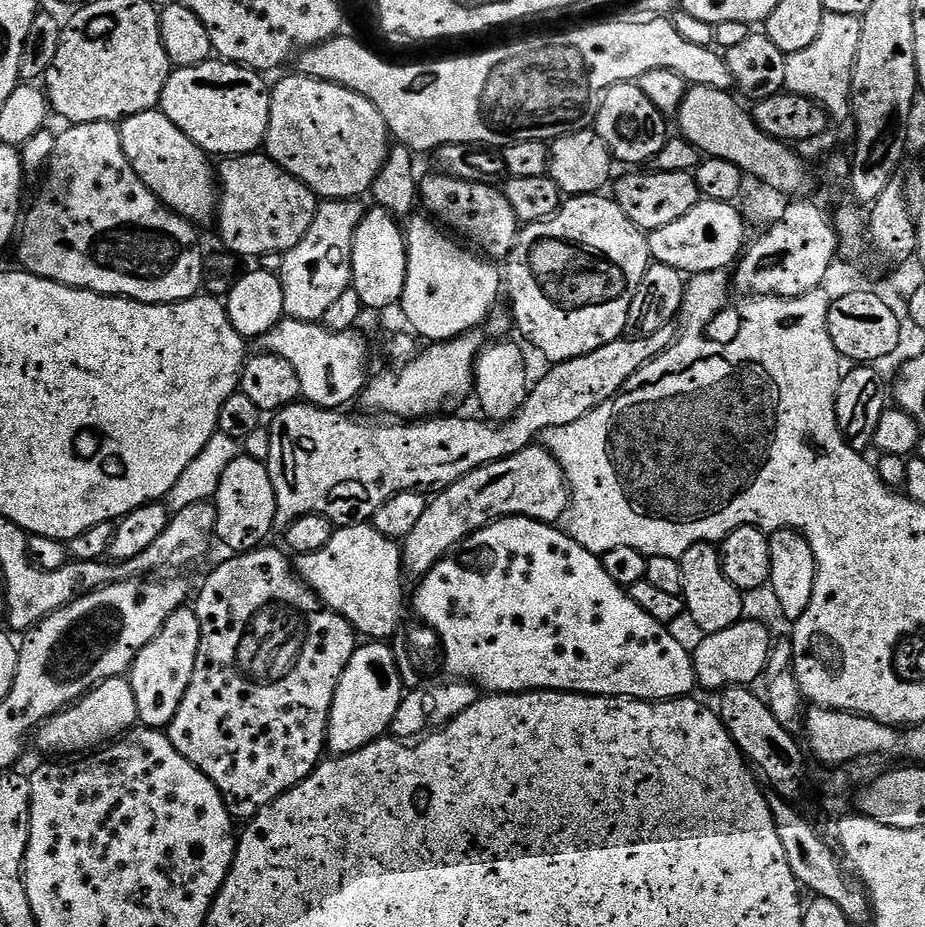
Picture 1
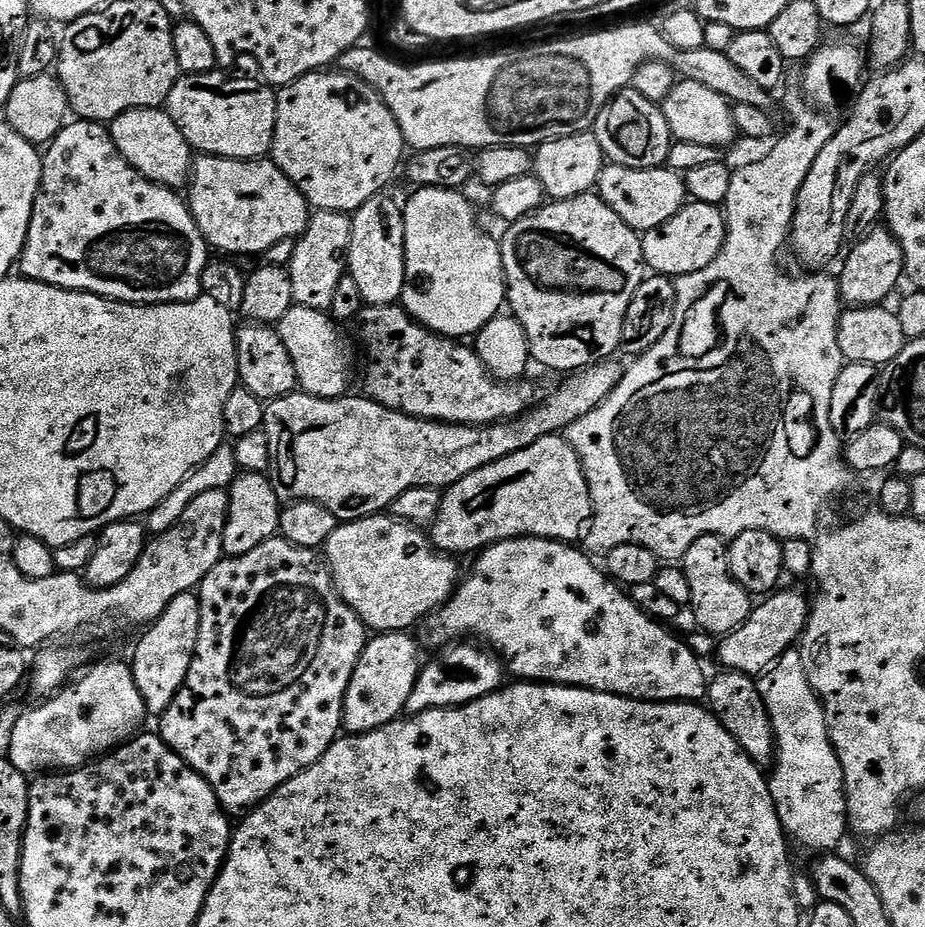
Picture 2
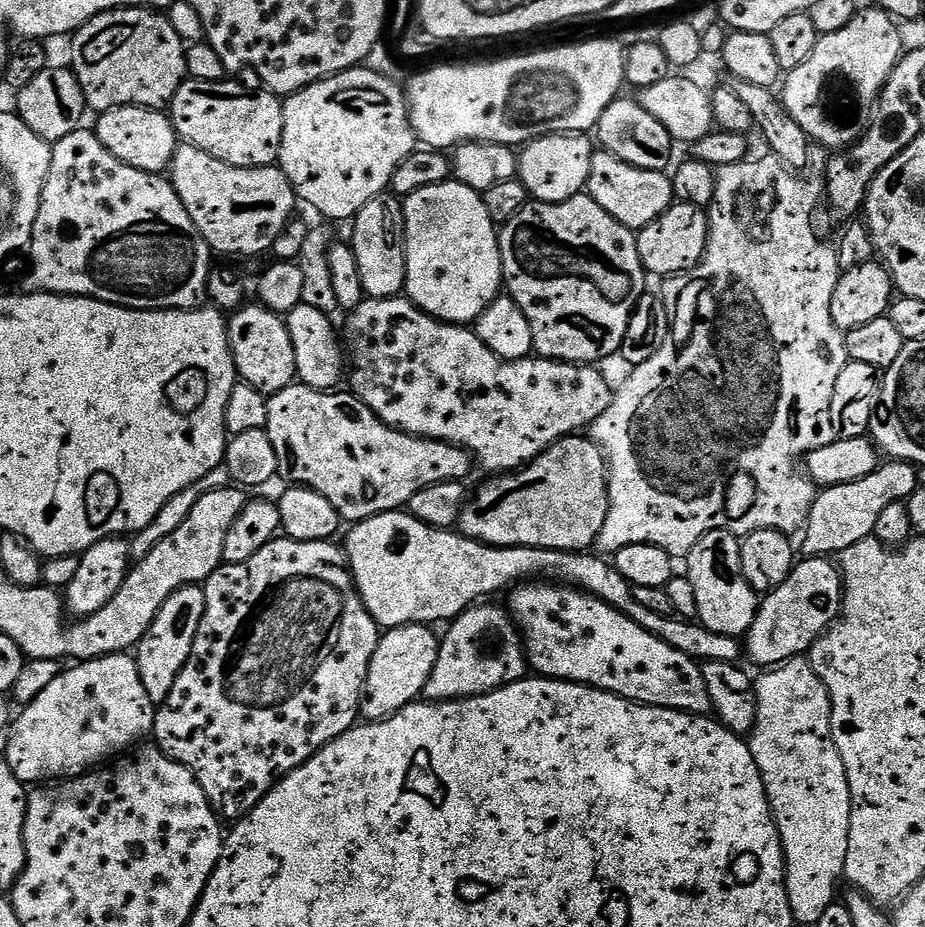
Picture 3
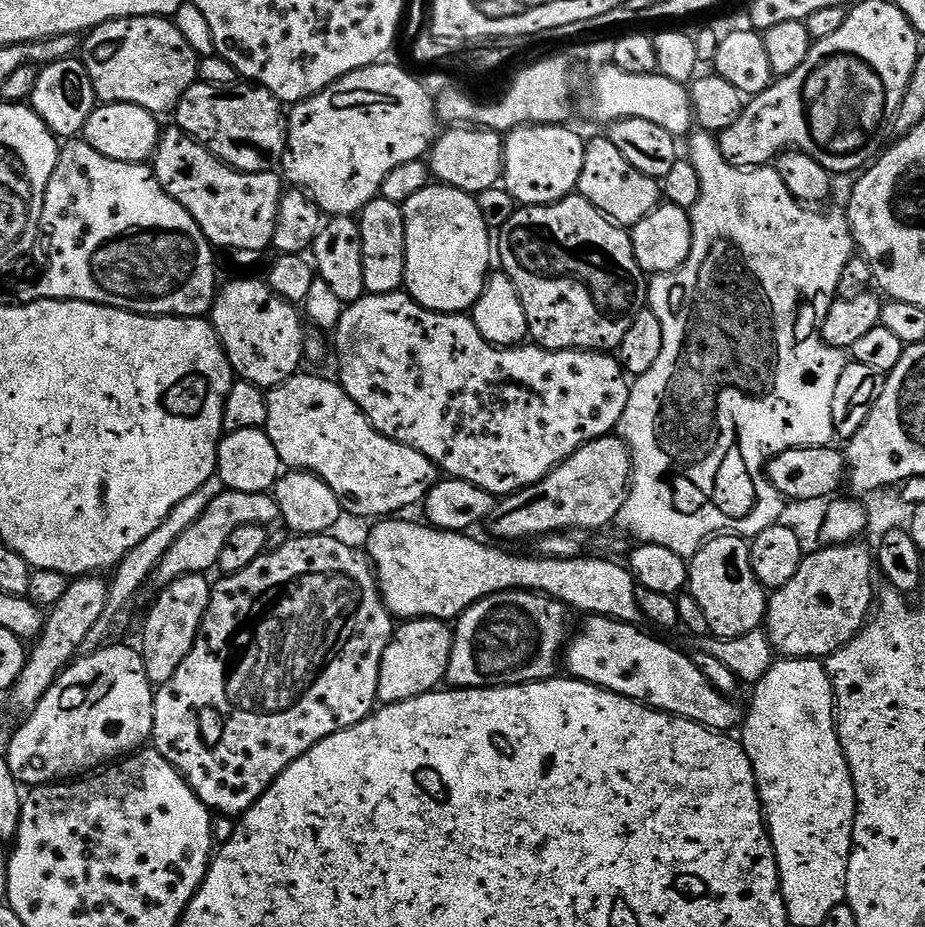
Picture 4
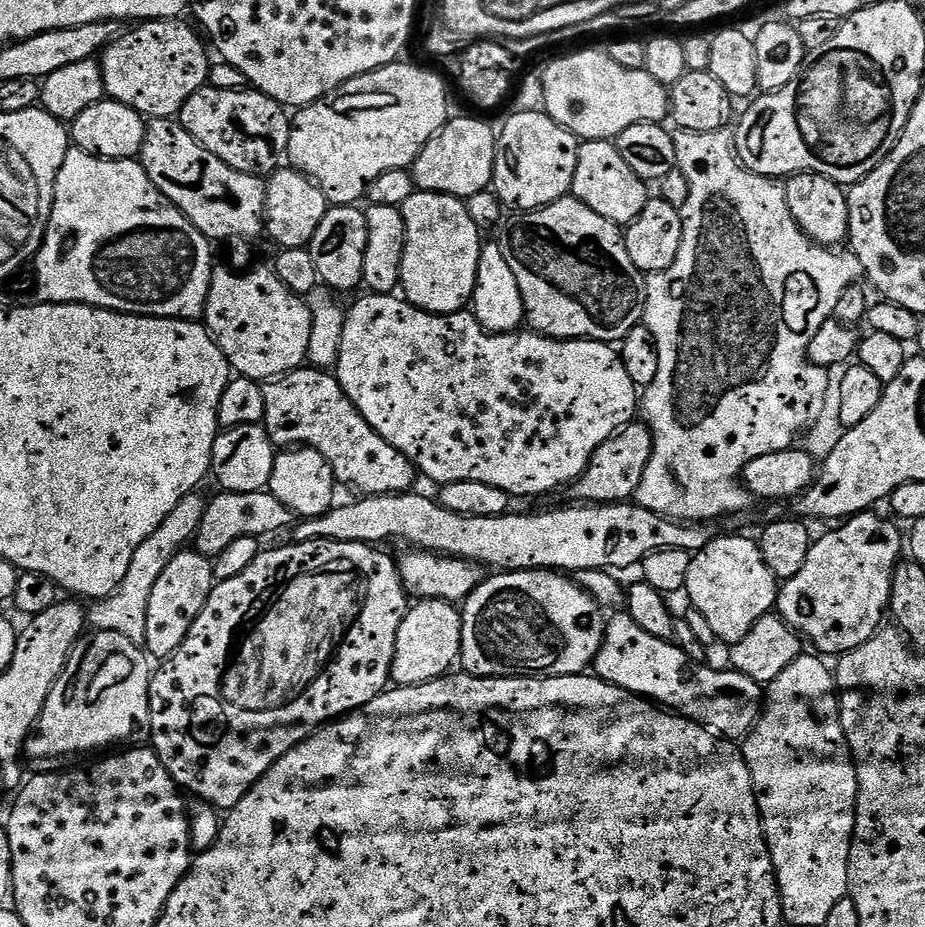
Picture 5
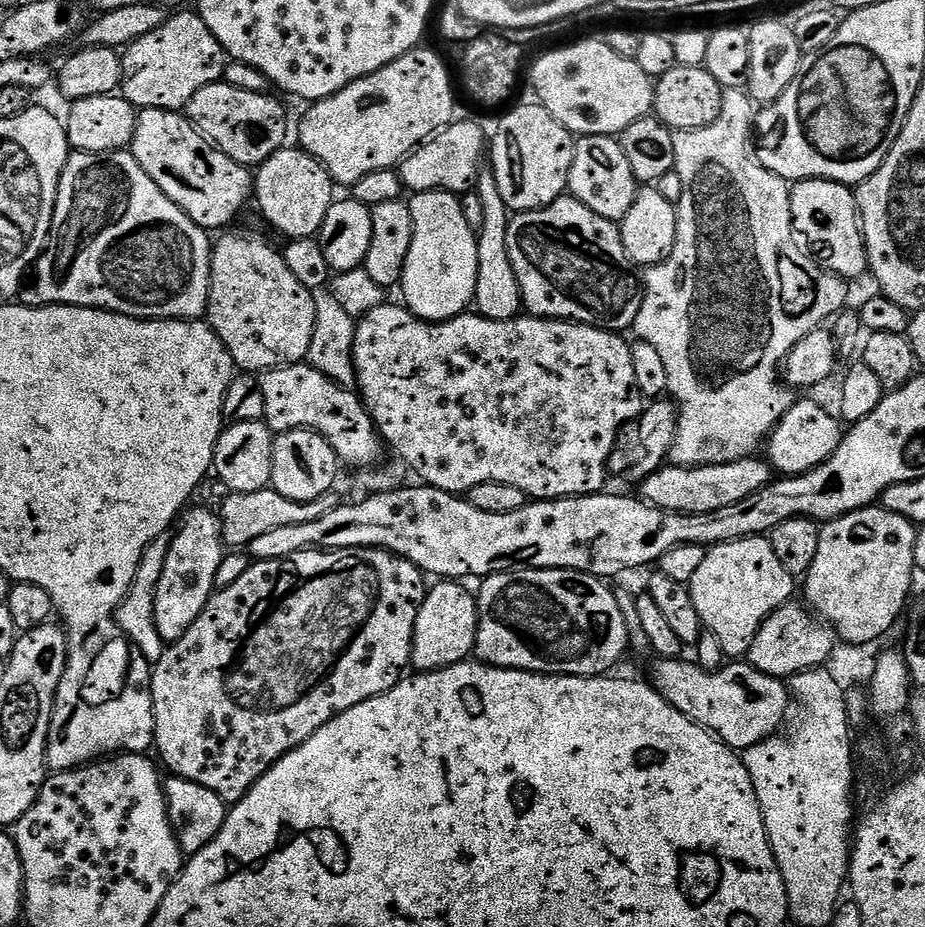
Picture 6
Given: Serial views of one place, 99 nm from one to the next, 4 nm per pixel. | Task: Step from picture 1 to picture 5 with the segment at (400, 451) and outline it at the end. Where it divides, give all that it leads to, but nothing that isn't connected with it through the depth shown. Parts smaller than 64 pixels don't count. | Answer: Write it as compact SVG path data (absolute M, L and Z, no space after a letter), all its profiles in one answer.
M301 366L286 376L265 383L263 390L266 398L263 426L273 445L284 450L293 446L315 448L330 462L332 473L341 485L349 484L364 496L390 496L397 492L407 492L415 485L412 483L418 480L416 467L368 425L366 418L362 418L360 411L350 402L331 371Z

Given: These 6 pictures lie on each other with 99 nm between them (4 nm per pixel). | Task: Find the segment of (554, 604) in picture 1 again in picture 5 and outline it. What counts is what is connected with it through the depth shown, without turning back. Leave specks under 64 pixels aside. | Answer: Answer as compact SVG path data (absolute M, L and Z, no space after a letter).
M627 614L611 617L602 650L596 656L595 675L649 702L707 728L729 741L740 742L760 720L766 692L761 684L735 670L715 672L704 664L695 664L680 647L659 640L639 628Z

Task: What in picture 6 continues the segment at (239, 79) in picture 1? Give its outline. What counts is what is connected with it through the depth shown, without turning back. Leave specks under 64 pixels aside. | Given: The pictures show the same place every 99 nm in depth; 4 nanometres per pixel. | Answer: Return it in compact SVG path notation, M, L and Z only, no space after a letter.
M217 82L202 86L190 98L186 115L207 140L222 149L234 162L245 166L259 166L278 149L285 147L288 136L288 116L272 94L238 90L234 86Z

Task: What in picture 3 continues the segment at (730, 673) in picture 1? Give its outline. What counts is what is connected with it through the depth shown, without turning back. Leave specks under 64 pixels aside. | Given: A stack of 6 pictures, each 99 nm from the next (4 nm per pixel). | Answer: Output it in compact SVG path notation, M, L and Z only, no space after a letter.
M804 558L792 569L790 578L782 582L772 592L767 593L759 601L756 617L746 633L746 656L749 656L759 667L771 670L788 660L803 657L815 644L819 636L823 636L839 617L842 607L842 573L835 563L828 558Z

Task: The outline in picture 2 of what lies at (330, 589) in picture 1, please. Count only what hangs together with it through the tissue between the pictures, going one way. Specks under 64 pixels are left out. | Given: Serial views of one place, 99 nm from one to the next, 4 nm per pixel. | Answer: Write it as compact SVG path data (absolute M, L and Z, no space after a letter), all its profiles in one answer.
M388 514L337 523L334 534L330 534L323 546L322 556L331 571L332 581L336 583L340 597L356 611L364 627L376 634L412 630L420 619L421 623L451 598L462 576L462 571L456 565L459 563L437 552L432 547L431 539L421 529Z

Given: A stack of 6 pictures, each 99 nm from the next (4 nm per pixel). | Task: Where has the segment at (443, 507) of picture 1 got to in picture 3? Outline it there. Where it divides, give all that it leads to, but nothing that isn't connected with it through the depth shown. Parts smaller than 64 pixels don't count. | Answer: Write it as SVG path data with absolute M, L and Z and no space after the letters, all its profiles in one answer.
M573 434L550 445L531 464L488 478L465 503L458 531L493 548L583 552L599 541L607 513L608 463L591 438Z

